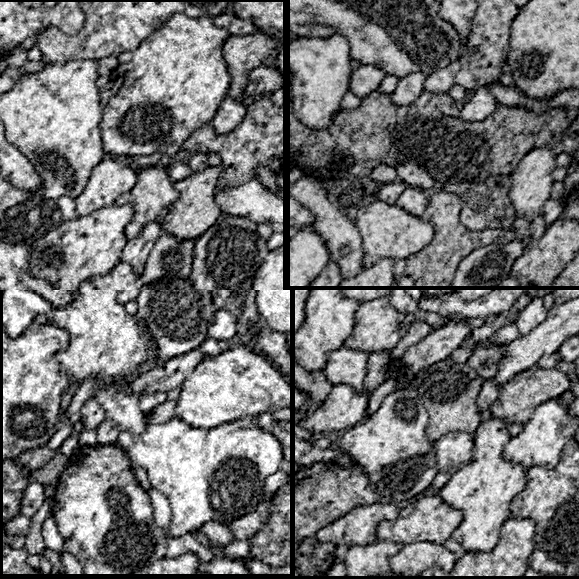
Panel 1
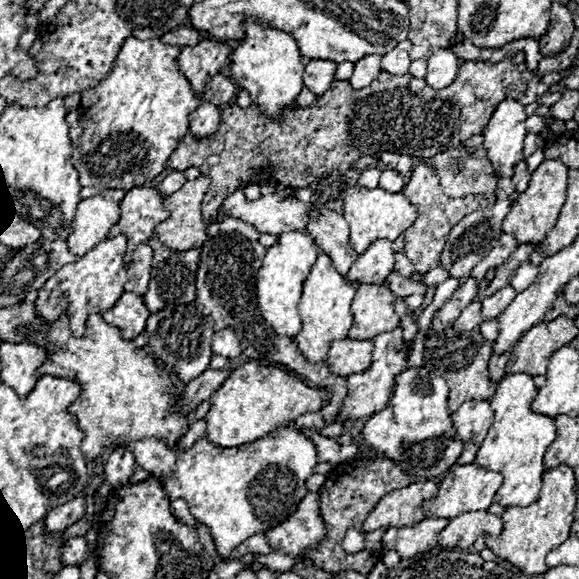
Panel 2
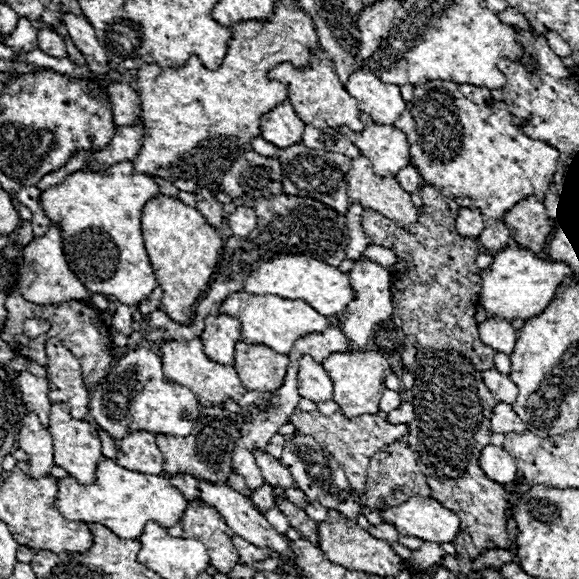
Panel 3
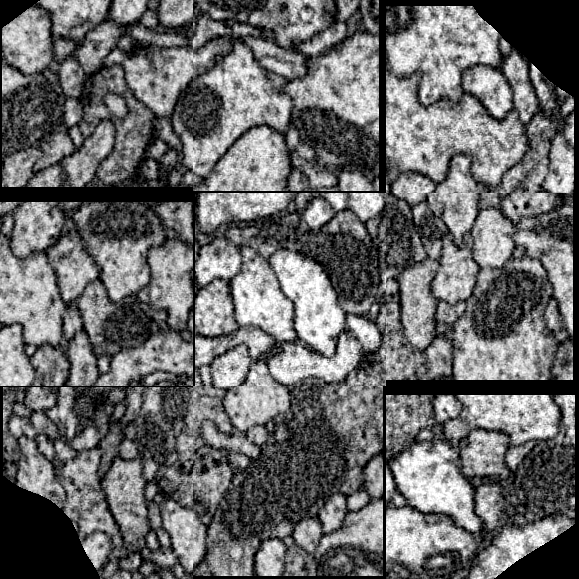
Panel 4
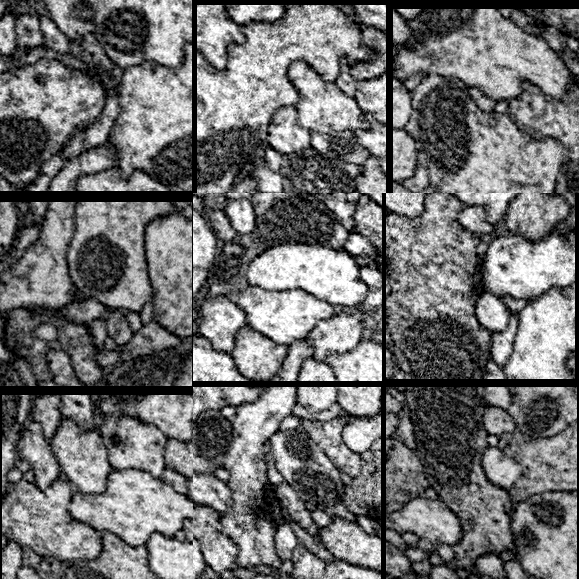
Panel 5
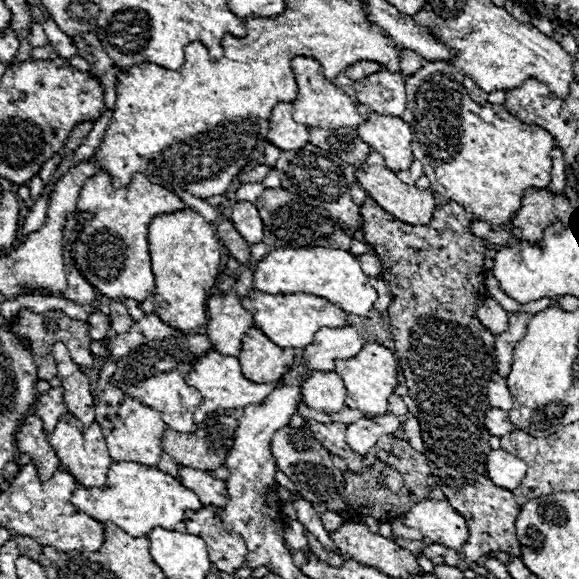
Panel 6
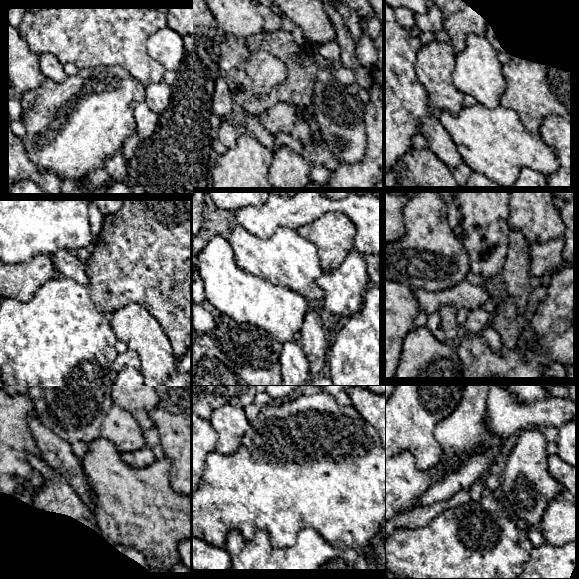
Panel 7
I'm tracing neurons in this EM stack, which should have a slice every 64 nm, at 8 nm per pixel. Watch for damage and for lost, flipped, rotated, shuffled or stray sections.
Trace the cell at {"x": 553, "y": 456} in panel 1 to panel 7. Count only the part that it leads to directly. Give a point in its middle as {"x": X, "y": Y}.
{"x": 477, "y": 72}

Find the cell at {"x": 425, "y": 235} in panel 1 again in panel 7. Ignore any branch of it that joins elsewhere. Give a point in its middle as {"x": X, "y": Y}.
{"x": 239, "y": 176}

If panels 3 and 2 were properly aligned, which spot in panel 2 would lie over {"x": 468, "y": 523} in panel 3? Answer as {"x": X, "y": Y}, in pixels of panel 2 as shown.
{"x": 504, "y": 89}

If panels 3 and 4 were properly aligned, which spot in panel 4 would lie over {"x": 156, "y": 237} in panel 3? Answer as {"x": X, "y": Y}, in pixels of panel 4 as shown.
{"x": 245, "y": 148}

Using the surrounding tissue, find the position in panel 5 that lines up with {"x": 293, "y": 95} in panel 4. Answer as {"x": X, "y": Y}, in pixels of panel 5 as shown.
{"x": 141, "y": 164}

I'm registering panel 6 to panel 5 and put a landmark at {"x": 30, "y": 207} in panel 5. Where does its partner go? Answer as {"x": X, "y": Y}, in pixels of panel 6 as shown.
{"x": 31, "y": 199}

